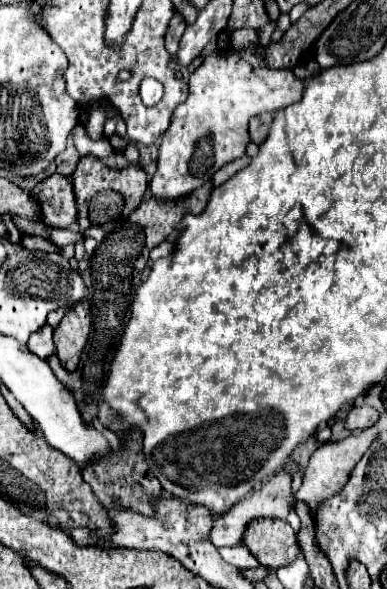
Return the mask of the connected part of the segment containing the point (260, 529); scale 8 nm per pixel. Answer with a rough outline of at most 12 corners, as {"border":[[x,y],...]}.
{"border":[[279,519],[253,521],[243,543],[261,565],[291,565],[297,533]]}

